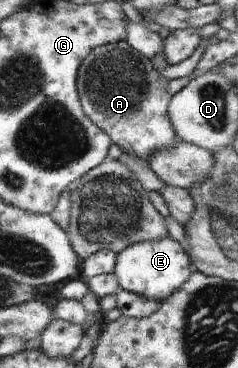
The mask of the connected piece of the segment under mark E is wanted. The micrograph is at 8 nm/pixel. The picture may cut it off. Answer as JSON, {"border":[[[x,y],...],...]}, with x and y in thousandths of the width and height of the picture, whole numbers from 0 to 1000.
{"border":[[[706,639],[664,652],[588,655],[525,668],[483,693],[487,712],[471,742],[496,783],[609,804],[630,815],[681,821],[790,761],[807,736],[773,677]]]}

